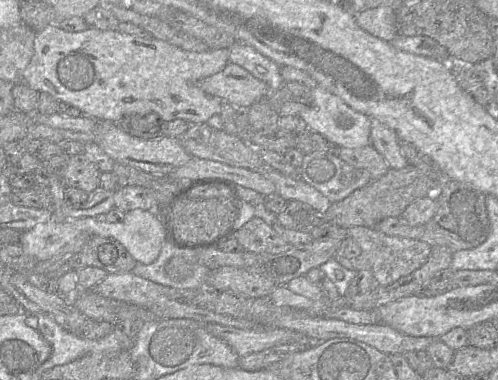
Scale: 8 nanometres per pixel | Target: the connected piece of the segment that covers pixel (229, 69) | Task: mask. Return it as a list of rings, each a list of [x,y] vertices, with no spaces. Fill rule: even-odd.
[[[230,62],[222,71],[201,80],[198,85],[207,94],[242,110],[270,94],[265,82]]]

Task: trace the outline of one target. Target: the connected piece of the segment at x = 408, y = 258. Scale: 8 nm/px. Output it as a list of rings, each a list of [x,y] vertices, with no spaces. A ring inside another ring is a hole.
[[[354,226],[346,230],[346,236],[352,238],[360,247],[364,259],[369,263],[375,284],[390,286],[402,277],[421,268],[428,260],[431,247],[422,241],[388,236],[376,228]]]

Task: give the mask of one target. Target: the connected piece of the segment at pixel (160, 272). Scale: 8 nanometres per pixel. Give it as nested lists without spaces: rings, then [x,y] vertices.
[[[166,241],[153,263],[146,265],[137,262],[132,270],[132,273],[144,279],[179,290],[198,290],[206,287],[210,272],[208,267],[199,263],[198,250],[181,249]]]

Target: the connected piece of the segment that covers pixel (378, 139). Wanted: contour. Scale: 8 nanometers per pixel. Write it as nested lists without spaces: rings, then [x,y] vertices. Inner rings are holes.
[[[371,119],[370,145],[386,160],[390,169],[399,170],[408,165],[396,133],[375,119]]]

